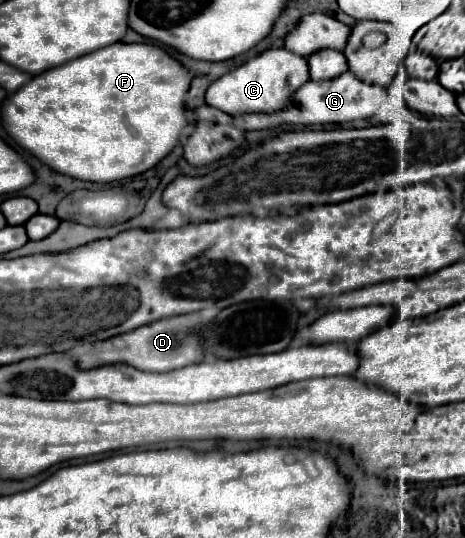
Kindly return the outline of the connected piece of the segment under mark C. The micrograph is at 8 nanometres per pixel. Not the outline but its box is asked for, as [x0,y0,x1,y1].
[205,48,309,114]

